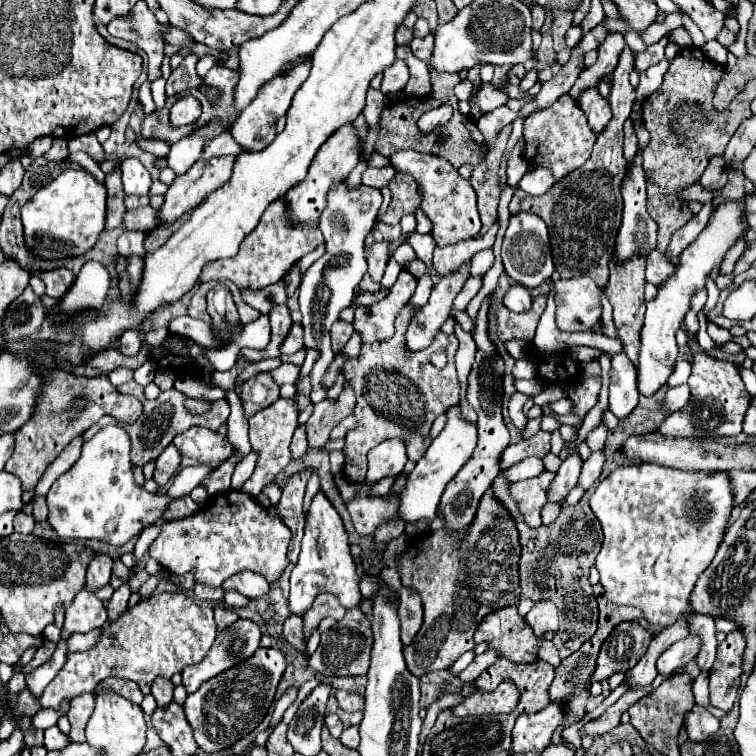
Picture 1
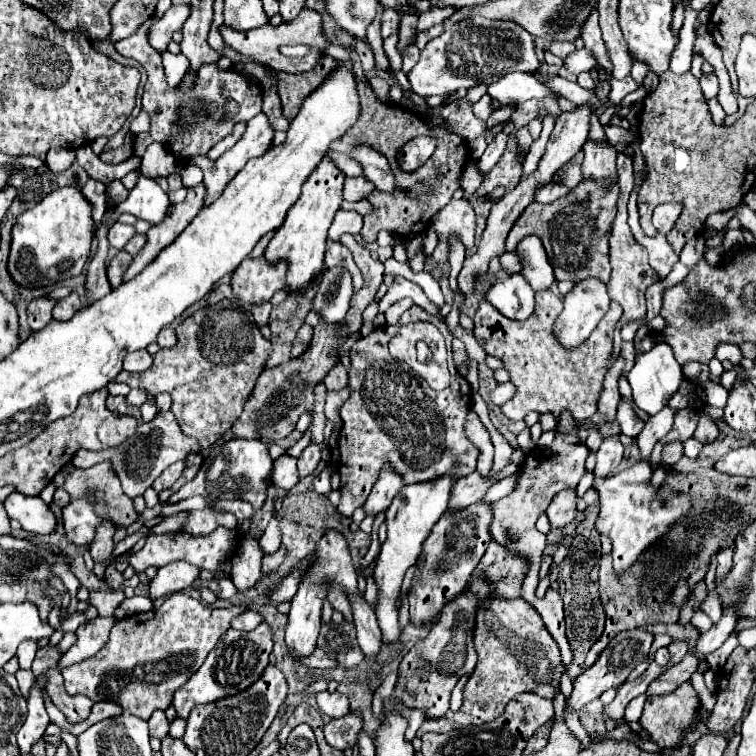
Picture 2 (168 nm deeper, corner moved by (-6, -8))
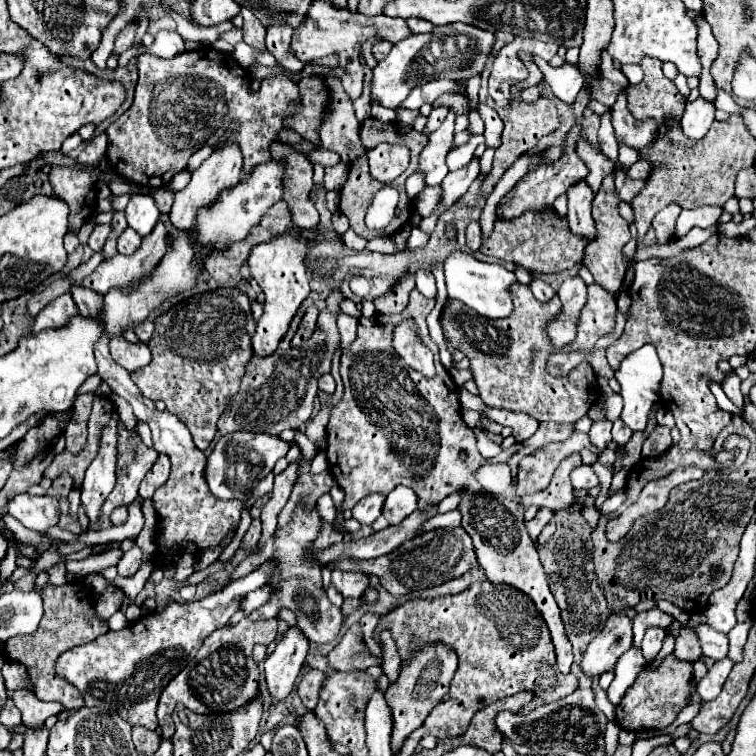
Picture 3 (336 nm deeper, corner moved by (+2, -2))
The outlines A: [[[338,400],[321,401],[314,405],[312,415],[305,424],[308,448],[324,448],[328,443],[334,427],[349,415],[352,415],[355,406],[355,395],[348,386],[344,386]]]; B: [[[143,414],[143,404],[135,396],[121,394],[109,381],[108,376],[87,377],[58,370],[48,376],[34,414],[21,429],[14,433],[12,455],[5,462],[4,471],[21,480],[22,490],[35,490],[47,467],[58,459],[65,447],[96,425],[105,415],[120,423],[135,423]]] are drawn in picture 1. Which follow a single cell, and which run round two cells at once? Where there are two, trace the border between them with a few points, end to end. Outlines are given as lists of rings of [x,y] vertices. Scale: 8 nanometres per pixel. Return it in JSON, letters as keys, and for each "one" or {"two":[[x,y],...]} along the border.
{"A":"one","B":"one"}

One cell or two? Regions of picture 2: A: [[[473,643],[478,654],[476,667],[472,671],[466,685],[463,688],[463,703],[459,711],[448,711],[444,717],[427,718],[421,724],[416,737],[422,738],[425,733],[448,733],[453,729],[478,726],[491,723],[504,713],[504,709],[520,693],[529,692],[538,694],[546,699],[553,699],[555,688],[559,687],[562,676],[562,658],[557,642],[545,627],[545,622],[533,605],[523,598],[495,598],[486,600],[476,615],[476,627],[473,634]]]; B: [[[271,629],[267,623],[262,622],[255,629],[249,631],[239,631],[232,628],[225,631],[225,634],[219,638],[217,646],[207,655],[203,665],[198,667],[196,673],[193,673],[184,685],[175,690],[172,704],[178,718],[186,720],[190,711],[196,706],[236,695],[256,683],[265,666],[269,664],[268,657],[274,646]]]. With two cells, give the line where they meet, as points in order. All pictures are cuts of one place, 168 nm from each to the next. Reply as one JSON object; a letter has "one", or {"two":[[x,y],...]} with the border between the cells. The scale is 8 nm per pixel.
{"A":"one","B":"one"}

